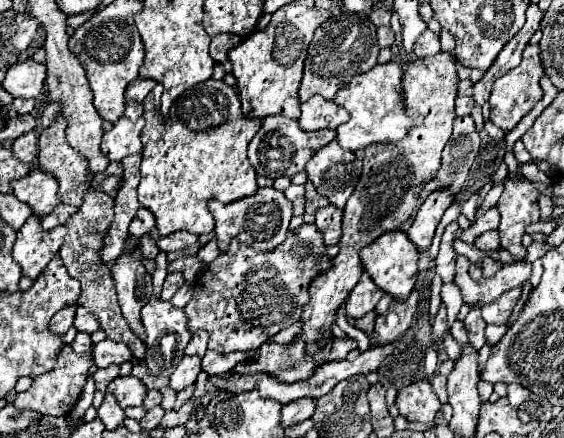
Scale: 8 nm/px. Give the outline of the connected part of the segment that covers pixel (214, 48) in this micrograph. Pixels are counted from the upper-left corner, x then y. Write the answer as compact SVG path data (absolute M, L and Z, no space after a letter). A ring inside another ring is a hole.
M215 35L211 39L211 57L217 63L223 63L225 69L227 69L227 73L231 71L229 61L227 61L227 53L229 53L229 49L237 47L241 41L243 41L243 37L239 37L239 35Z

